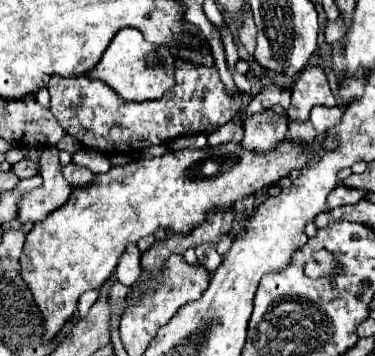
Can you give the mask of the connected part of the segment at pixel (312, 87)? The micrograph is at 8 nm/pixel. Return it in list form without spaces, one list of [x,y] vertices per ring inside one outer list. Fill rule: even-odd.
[[[306,68],[300,72],[298,80],[292,88],[292,104],[288,108],[288,116],[294,120],[308,120],[312,106],[336,106],[336,98],[328,86],[326,74],[322,68]]]

